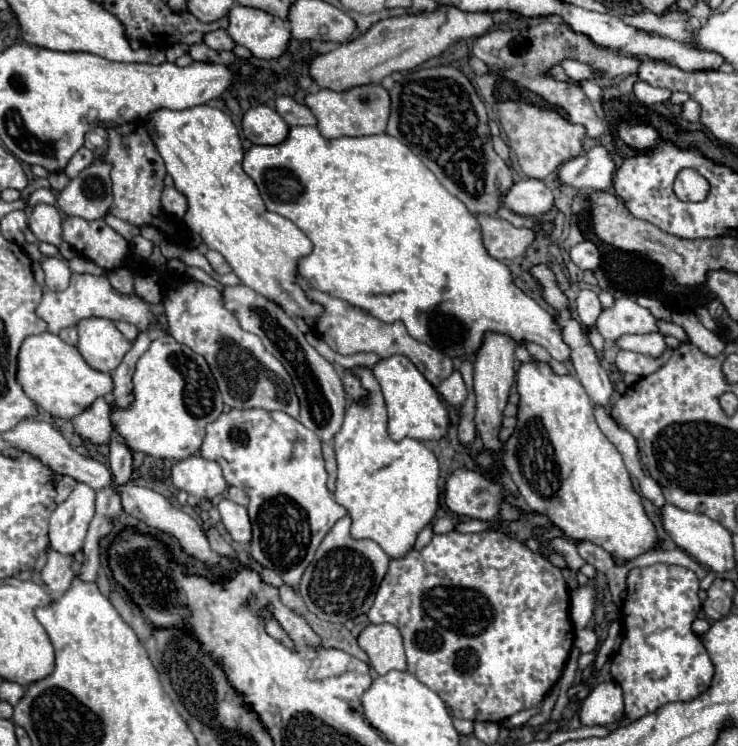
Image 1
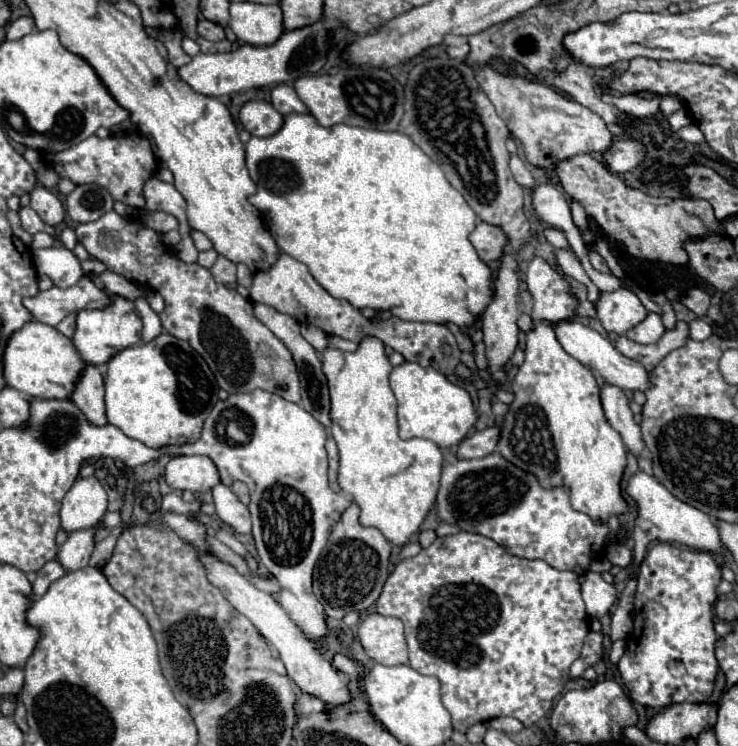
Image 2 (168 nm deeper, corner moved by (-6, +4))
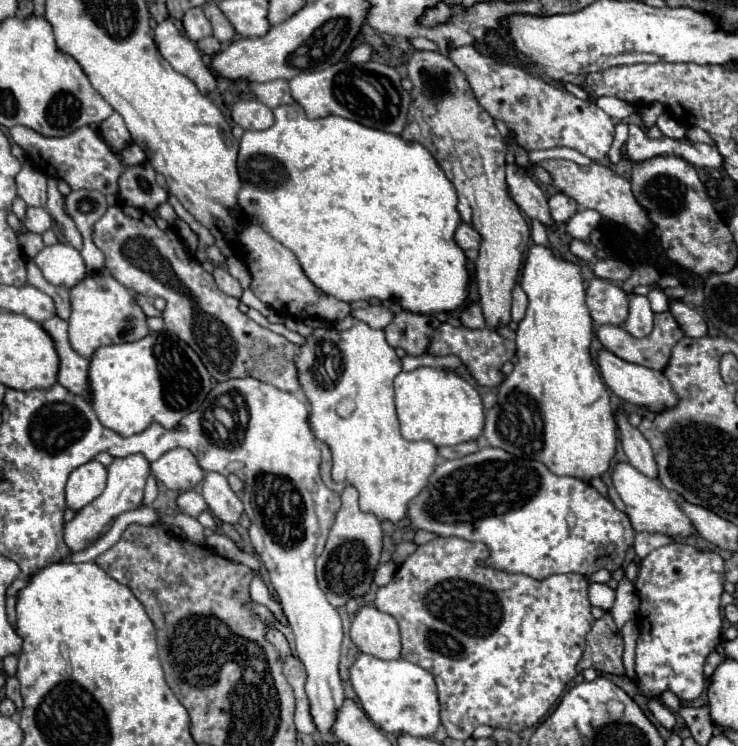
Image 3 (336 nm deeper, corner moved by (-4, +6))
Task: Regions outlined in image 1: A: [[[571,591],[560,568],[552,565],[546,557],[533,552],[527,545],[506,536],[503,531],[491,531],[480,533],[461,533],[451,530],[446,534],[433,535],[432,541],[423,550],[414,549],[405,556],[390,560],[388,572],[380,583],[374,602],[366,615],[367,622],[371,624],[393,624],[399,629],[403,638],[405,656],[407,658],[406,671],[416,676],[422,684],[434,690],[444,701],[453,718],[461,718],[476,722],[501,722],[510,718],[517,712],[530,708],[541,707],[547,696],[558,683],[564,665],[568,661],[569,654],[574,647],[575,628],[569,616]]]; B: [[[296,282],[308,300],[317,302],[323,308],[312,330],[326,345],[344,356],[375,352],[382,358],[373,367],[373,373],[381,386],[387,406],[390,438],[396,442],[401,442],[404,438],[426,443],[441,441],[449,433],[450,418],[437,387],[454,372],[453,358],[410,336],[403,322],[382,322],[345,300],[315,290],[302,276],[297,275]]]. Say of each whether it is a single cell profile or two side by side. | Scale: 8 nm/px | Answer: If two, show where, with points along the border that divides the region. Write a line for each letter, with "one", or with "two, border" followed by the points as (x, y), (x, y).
A: one
B: two, border (382, 359), (395, 354), (403, 355), (436, 387)

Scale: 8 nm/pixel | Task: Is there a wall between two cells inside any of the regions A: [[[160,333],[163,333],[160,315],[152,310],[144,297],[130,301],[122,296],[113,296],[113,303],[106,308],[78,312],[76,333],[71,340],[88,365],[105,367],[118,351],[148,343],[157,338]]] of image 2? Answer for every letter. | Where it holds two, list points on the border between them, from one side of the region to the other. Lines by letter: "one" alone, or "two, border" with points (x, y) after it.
A: two, border (133, 301), (133, 306), (141, 319), (141, 342)

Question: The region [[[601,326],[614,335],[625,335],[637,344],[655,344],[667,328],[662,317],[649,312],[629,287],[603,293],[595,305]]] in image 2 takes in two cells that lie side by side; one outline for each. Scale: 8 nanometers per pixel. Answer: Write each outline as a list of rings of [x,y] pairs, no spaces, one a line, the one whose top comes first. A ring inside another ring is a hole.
[[[620,287],[618,290],[601,294],[595,307],[601,326],[616,336],[625,335],[626,331],[637,326],[649,314],[629,287]]]
[[[649,312],[646,319],[642,319],[637,326],[626,331],[625,336],[637,344],[655,344],[660,341],[666,330],[667,328],[662,323],[662,317]]]

